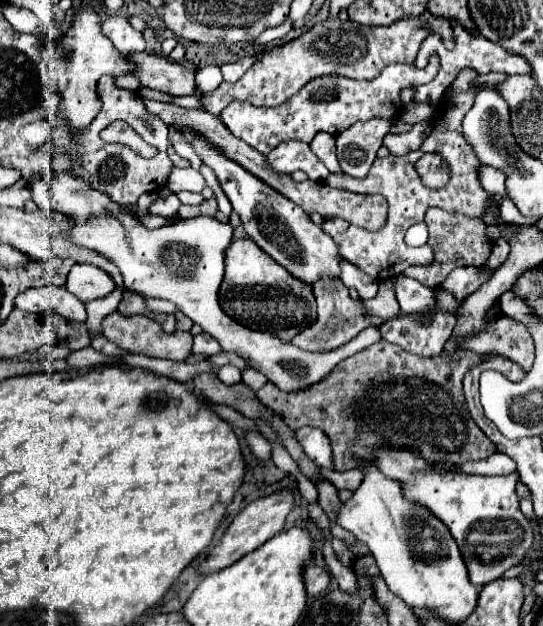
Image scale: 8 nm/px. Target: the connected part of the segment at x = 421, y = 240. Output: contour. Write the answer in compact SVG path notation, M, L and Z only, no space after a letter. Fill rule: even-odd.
M420 222L414 224L409 228L405 234L405 242L409 246L422 246L425 245L428 241L428 228L425 222ZM409 229L417 229L415 234L412 237L412 242L414 244L409 244Z

